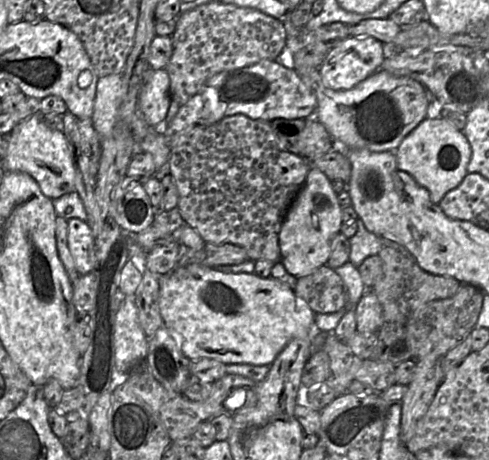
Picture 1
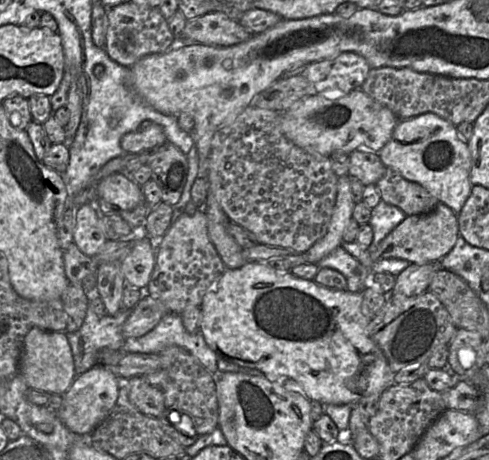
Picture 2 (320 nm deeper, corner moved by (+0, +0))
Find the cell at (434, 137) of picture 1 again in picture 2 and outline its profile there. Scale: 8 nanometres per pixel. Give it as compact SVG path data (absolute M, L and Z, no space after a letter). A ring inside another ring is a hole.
M431 112L399 120L391 138L377 153L386 168L420 184L456 215L460 213L473 185L470 182L470 151L456 126Z

